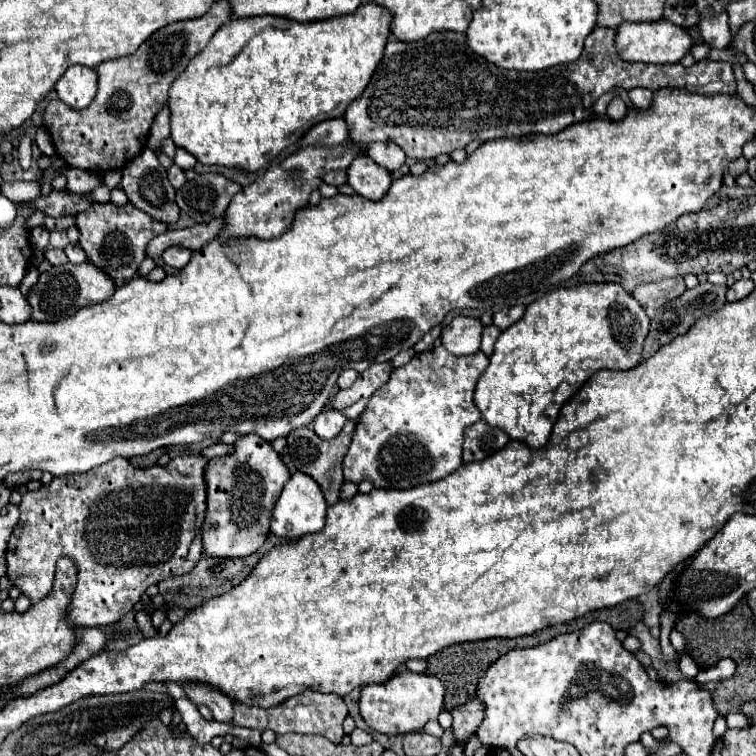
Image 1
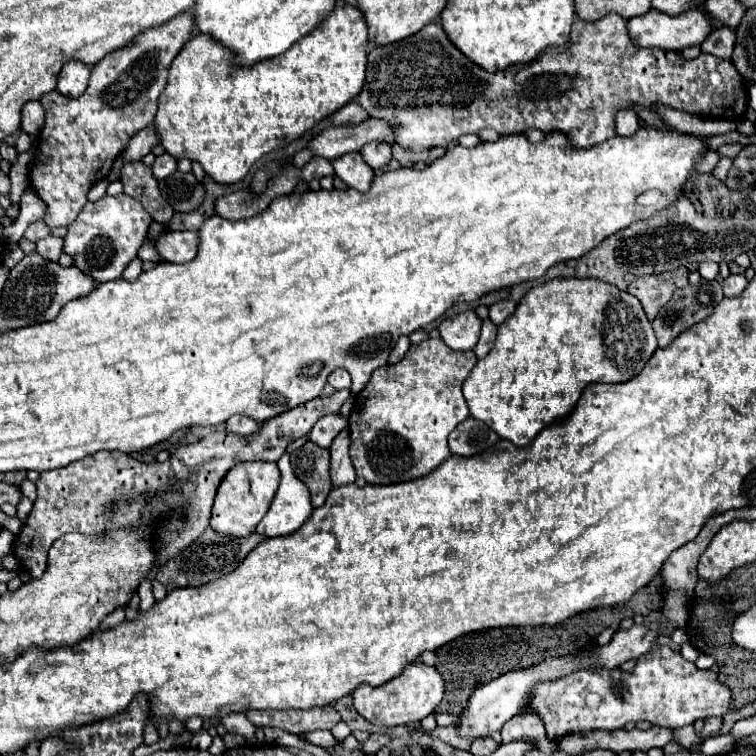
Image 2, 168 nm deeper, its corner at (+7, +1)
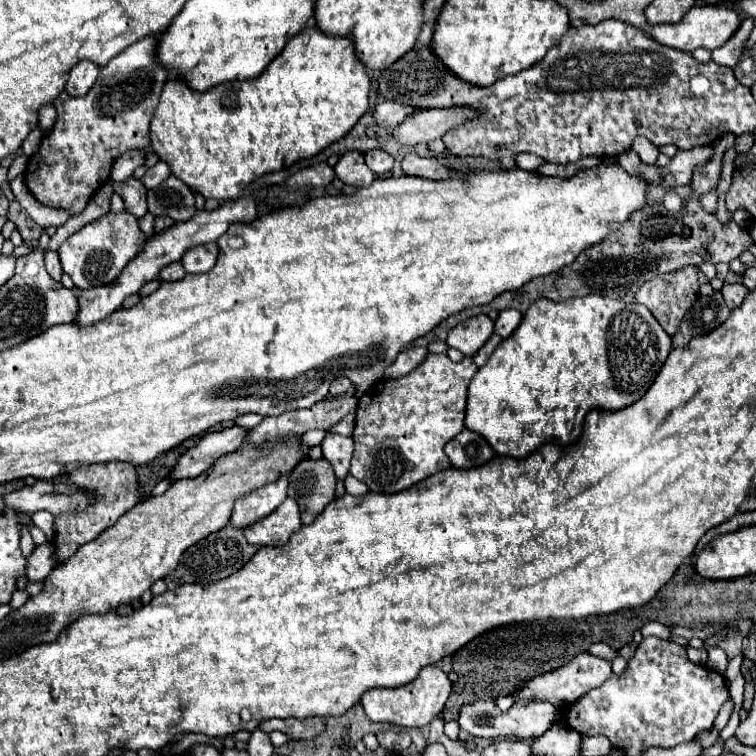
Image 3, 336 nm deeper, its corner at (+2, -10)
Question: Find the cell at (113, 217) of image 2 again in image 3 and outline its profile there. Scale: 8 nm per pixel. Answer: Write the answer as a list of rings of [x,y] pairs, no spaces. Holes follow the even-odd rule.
[[[113,213],[99,217],[93,223],[87,223],[83,229],[73,233],[61,247],[59,247],[59,259],[63,271],[73,279],[73,283],[79,289],[91,289],[113,283],[119,273],[125,269],[125,265],[135,259],[147,243],[147,235],[139,229],[137,217],[131,213]]]

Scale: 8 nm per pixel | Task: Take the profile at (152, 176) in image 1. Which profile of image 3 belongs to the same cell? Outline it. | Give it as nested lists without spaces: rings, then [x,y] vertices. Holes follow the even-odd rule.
[[[129,177],[121,185],[113,183],[113,181],[111,181],[111,185],[113,185],[113,191],[117,191],[123,197],[127,211],[131,211],[135,217],[143,217],[147,213],[147,201],[145,201],[147,191],[139,179]]]

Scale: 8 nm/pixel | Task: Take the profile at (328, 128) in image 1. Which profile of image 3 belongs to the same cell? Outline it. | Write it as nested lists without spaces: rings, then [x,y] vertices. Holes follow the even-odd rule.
[[[381,101],[375,109],[375,123],[381,127],[397,127],[403,119],[417,113],[419,107],[409,103],[395,103],[395,101]]]

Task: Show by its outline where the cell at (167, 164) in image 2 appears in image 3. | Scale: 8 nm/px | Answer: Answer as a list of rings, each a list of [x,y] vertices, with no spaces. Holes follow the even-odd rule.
[[[159,161],[157,165],[153,165],[153,167],[147,169],[147,173],[143,175],[141,183],[145,183],[147,189],[153,189],[153,187],[159,187],[165,181],[165,177],[169,177],[169,175],[171,175],[169,165],[163,163],[163,161]]]

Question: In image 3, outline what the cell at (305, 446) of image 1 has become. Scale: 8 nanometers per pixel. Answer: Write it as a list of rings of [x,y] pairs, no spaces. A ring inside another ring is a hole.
[[[325,459],[301,461],[289,475],[289,497],[299,503],[301,521],[305,525],[313,523],[313,519],[325,509],[329,501],[335,497],[335,475],[331,463]]]

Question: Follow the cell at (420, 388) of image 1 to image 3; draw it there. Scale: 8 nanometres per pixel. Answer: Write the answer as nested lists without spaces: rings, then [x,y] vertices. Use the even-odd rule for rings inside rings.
[[[429,353],[425,363],[405,377],[381,379],[359,397],[353,429],[355,453],[351,475],[375,493],[399,493],[425,477],[451,467],[443,447],[465,429],[467,387],[477,365],[471,357],[453,363],[447,355]]]

